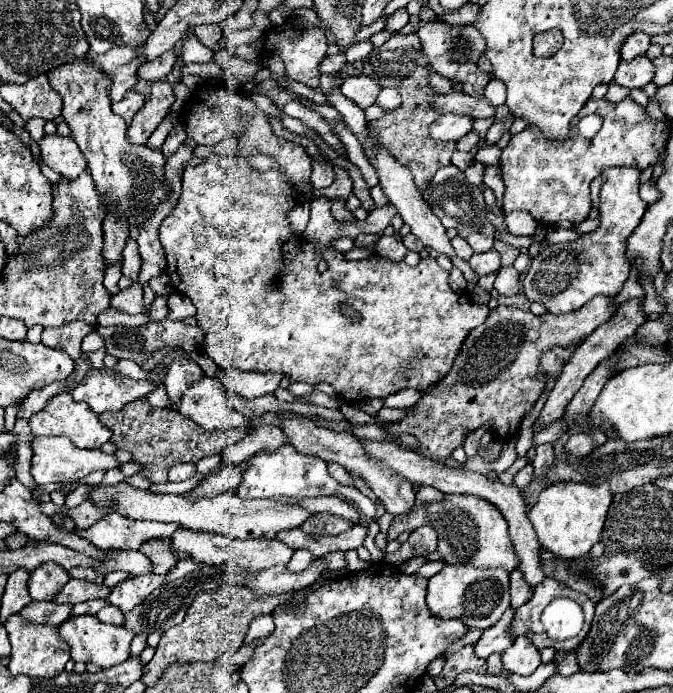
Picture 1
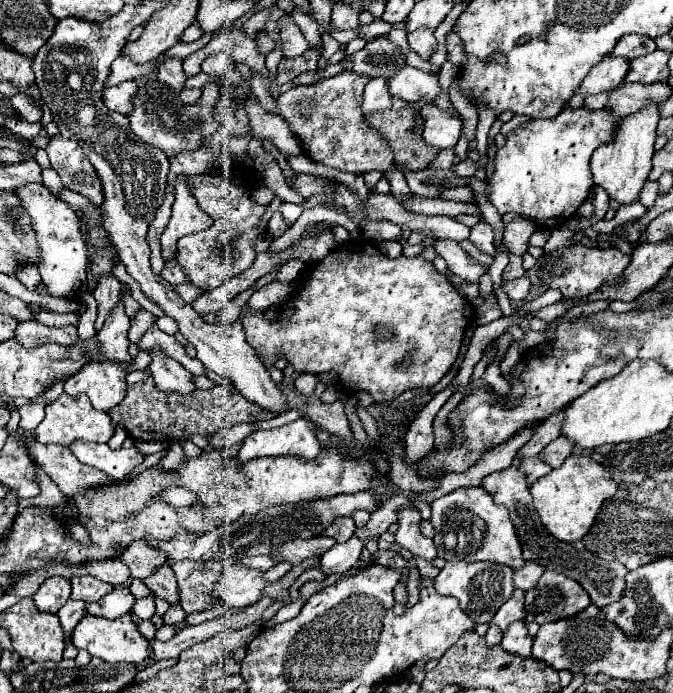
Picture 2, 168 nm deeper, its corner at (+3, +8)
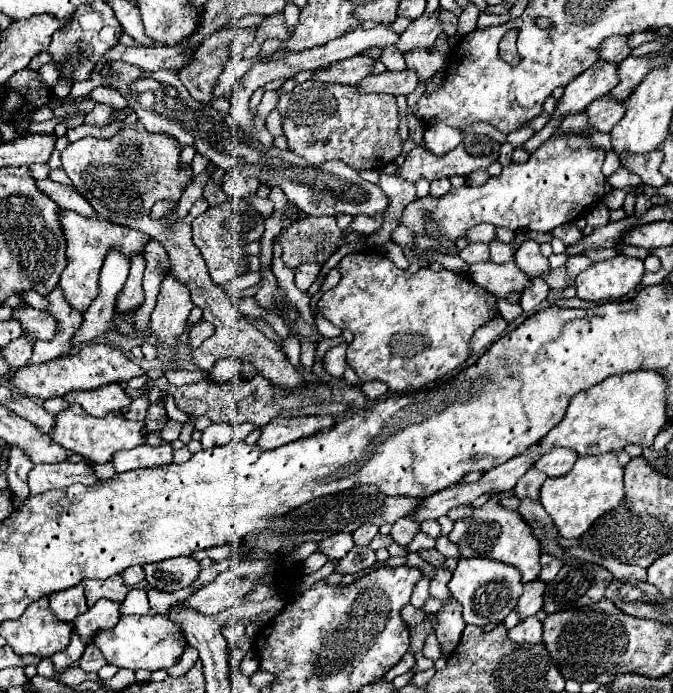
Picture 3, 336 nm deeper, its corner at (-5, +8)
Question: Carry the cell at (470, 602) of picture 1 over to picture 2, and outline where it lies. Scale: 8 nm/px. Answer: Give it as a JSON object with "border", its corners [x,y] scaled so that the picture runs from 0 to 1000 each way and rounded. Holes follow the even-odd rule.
{"border":[[[663,812],[645,835],[645,850],[654,859],[678,861],[684,876],[704,899],[725,899],[737,879],[752,870],[764,853],[764,824],[743,812]]]}

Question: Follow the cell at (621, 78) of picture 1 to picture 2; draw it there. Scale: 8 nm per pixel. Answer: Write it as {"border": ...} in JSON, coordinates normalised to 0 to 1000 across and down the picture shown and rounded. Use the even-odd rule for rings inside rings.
{"border":[[[897,82],[880,102],[874,105],[874,114],[862,123],[859,134],[880,137],[895,131],[909,131],[912,126],[924,123],[930,108],[936,102],[936,88],[927,82]]]}

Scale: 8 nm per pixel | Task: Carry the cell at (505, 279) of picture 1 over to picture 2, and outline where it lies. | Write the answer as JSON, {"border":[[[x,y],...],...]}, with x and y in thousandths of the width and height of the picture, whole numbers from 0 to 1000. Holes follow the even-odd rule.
{"border":[[[785,400],[746,405],[746,417],[761,434],[779,434],[785,429],[785,420],[788,420],[788,405],[785,405]]]}

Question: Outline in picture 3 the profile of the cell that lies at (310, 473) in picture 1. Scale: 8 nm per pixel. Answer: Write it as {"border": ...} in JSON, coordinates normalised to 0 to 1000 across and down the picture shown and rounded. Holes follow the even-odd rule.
{"border":[[[449,599],[449,602],[410,602],[395,616],[389,616],[389,631],[383,642],[389,648],[410,648],[428,636],[461,631],[478,619],[496,613],[493,599]]]}

